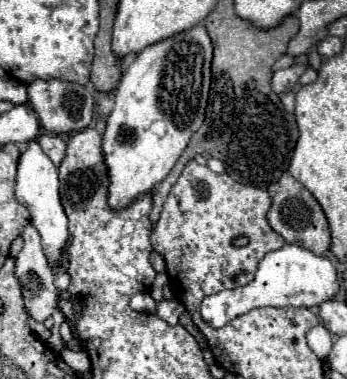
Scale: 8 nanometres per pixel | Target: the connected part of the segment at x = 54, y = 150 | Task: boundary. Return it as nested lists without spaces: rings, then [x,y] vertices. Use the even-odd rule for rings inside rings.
[[[42,133],[38,137],[38,143],[44,149],[44,153],[52,159],[52,163],[60,165],[60,161],[64,159],[64,149],[66,149],[64,139],[60,135],[56,135],[56,133]]]

